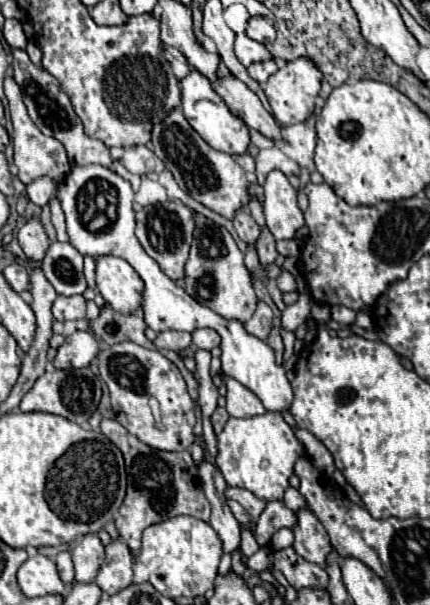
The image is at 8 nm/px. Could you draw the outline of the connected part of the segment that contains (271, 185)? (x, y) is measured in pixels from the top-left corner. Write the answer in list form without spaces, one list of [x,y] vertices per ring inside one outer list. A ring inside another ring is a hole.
[[[272,170],[262,188],[266,226],[276,240],[294,238],[294,232],[304,226],[304,216],[296,202],[296,190],[280,170]]]

